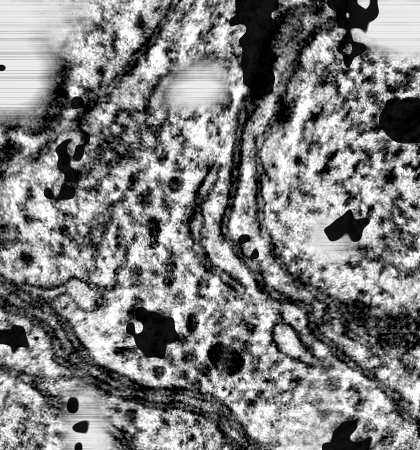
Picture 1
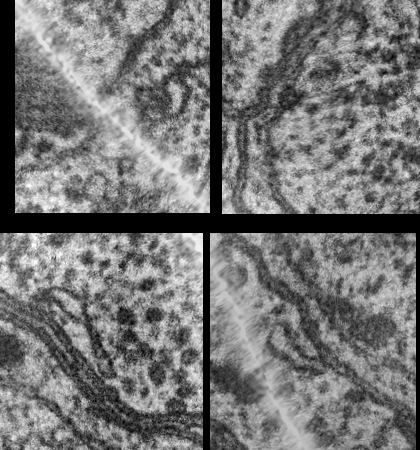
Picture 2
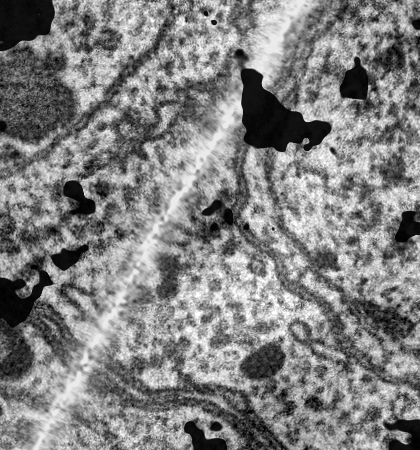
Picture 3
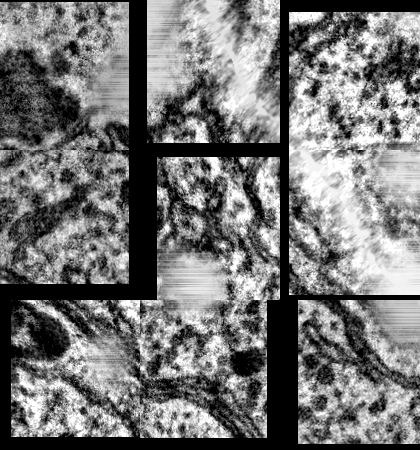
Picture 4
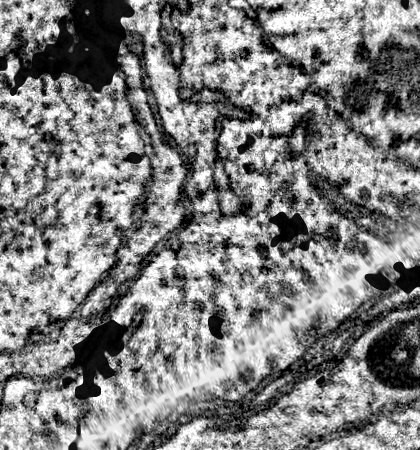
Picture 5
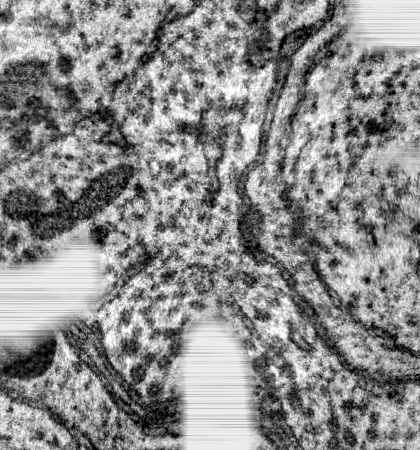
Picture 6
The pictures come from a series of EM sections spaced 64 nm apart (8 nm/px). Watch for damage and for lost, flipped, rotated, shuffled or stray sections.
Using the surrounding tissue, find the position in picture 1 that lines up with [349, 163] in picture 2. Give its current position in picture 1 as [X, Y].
[326, 187]

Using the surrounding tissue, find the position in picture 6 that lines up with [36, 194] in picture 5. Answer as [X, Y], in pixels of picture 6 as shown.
[386, 183]

